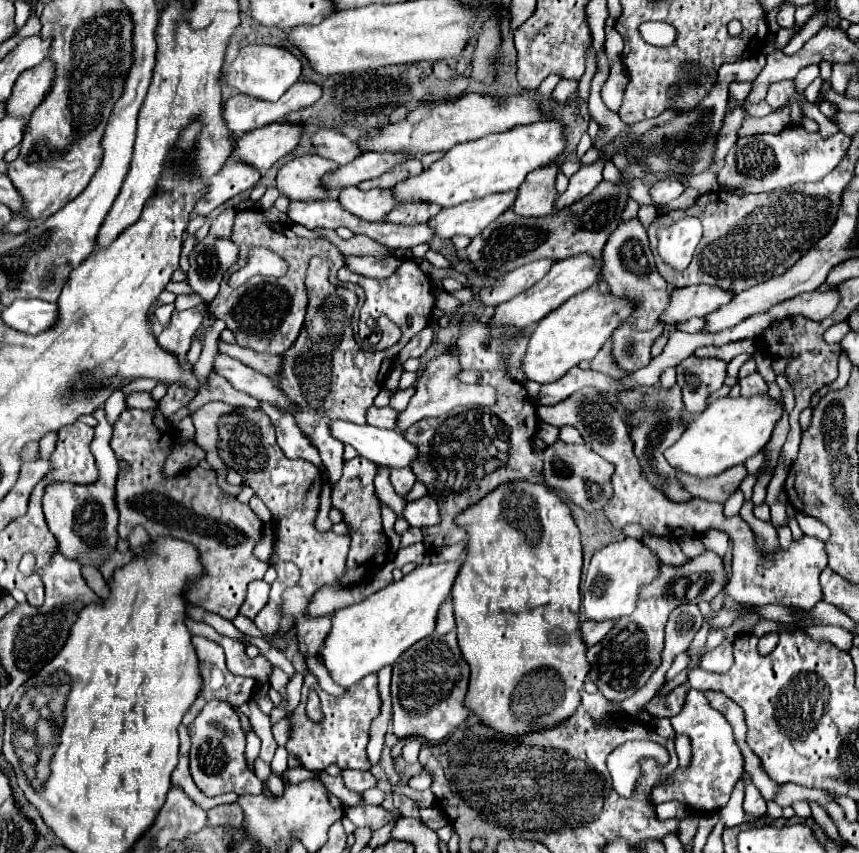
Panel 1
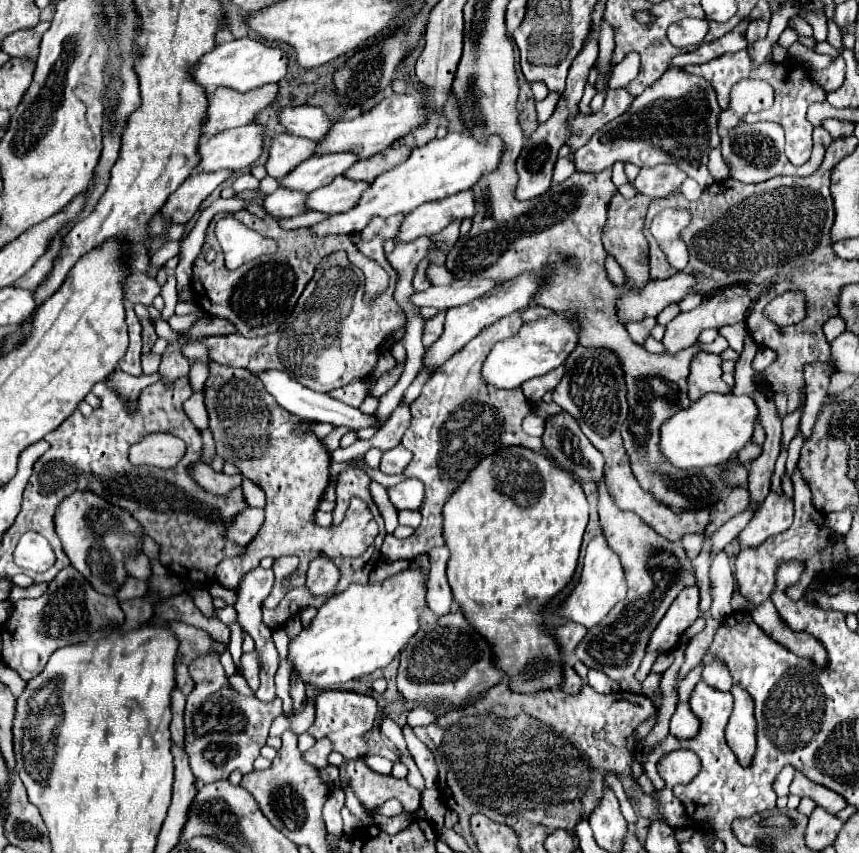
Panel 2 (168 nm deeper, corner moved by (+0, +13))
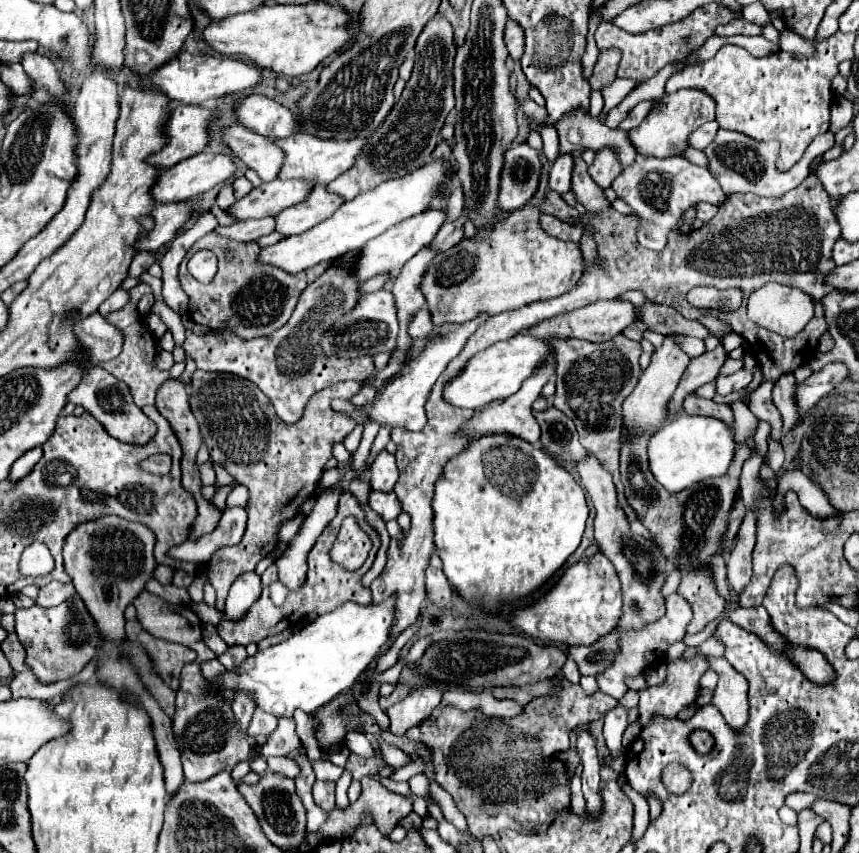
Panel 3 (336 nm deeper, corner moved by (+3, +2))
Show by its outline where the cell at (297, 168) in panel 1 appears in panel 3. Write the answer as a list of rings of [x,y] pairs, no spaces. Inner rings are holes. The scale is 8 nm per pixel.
[[[231,125],[225,129],[223,141],[247,167],[257,171],[263,181],[277,179],[285,155],[271,139],[253,133],[243,125]]]

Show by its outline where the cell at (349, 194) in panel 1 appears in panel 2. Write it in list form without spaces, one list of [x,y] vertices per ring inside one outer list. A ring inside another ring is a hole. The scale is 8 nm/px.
[[[338,176],[330,184],[310,192],[306,206],[310,210],[328,212],[328,214],[346,212],[358,204],[358,198],[362,198],[362,190],[366,190],[366,186],[370,186],[370,184],[356,182],[346,176]]]

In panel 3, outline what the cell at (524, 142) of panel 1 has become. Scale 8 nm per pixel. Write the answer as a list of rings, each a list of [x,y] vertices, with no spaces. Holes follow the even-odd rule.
[[[427,161],[421,169],[401,179],[385,181],[379,187],[361,193],[353,201],[343,203],[327,221],[311,227],[309,231],[285,237],[279,243],[261,249],[257,261],[263,265],[275,265],[285,273],[295,275],[321,261],[335,261],[337,257],[343,257],[349,251],[361,249],[369,239],[377,237],[379,233],[385,233],[391,225],[397,225],[407,217],[423,213],[433,195],[437,193],[437,187],[443,183],[443,175],[451,169],[453,165],[449,161]]]

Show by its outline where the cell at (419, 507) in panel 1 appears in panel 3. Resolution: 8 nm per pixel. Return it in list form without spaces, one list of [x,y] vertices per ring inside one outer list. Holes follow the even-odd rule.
[[[369,491],[369,507],[383,519],[395,519],[401,513],[401,503],[397,501],[395,493],[381,493],[381,491]]]

